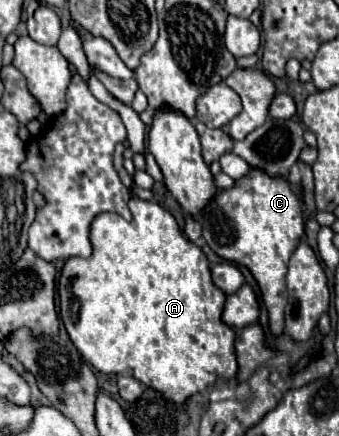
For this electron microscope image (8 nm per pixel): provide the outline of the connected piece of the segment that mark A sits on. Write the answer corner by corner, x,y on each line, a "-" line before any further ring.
132,197
130,199
130,211
132,211
132,221
124,221
120,215
114,213
102,213
92,221
90,227
90,241
94,247
94,253
90,259
68,259
62,267
60,279
58,279
58,295
60,295
60,305
62,305
62,321
64,327
74,343
74,347
80,351
80,355
92,363
98,371
102,373
126,373
132,375
134,379
138,379
142,385
156,389
158,393
162,393
166,399
172,399
174,403
184,403
188,397
192,397
194,393
206,391
210,385
214,385
216,381
232,381
238,375
238,361
236,361
236,351
234,351
234,341
236,341
236,333
230,325
226,325
222,321
222,309
226,303
226,295
212,283
212,275
210,275
210,267
208,267
208,259
202,253
202,249
198,245
194,245
190,239
186,239
186,235
180,231
176,219
162,209
158,203
154,201
142,201
140,197

